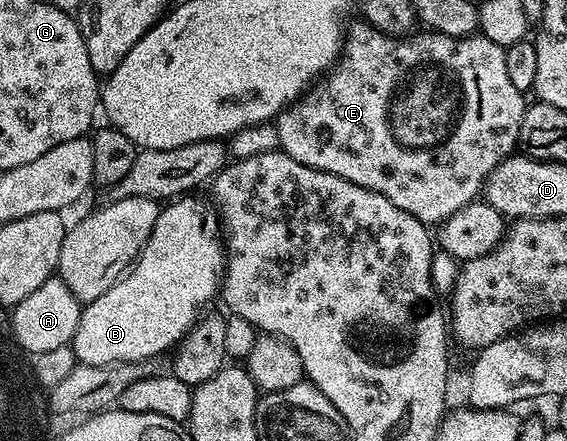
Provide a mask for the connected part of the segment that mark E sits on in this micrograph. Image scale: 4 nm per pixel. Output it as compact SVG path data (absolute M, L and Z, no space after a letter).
M367 22L359 23L360 24L354 25L353 28L349 27L347 29L339 57L336 63L332 65L327 75L323 77L322 83L319 86L309 87L308 91L305 92L299 100L296 100L294 103L288 105L288 107L285 108L284 111L276 117L274 125L277 130L278 138L280 139L279 151L286 153L290 158L294 158L294 162L302 162L302 166L310 166L314 170L329 172L338 178L346 178L358 186L362 186L363 188L368 188L372 192L382 194L386 198L390 198L390 202L394 202L394 206L398 206L402 210L406 210L406 214L414 214L414 218L418 218L426 225L439 226L444 223L444 220L448 218L450 214L454 214L460 210L462 206L473 203L473 201L475 201L477 197L481 195L484 183L486 183L488 180L488 175L491 174L505 158L513 155L513 153L517 151L518 141L520 138L520 123L524 117L524 109L526 107L525 93L520 92L518 90L518 86L514 86L512 83L510 83L510 77L508 77L506 71L506 54L504 53L504 49L499 48L499 46L494 42L490 42L490 38L486 38L485 36L479 34L473 34L470 36L447 36L441 32L434 32L431 30L420 30L415 34L409 34L401 38L399 36L388 36L384 32L380 32L378 29L373 28L372 25Z

